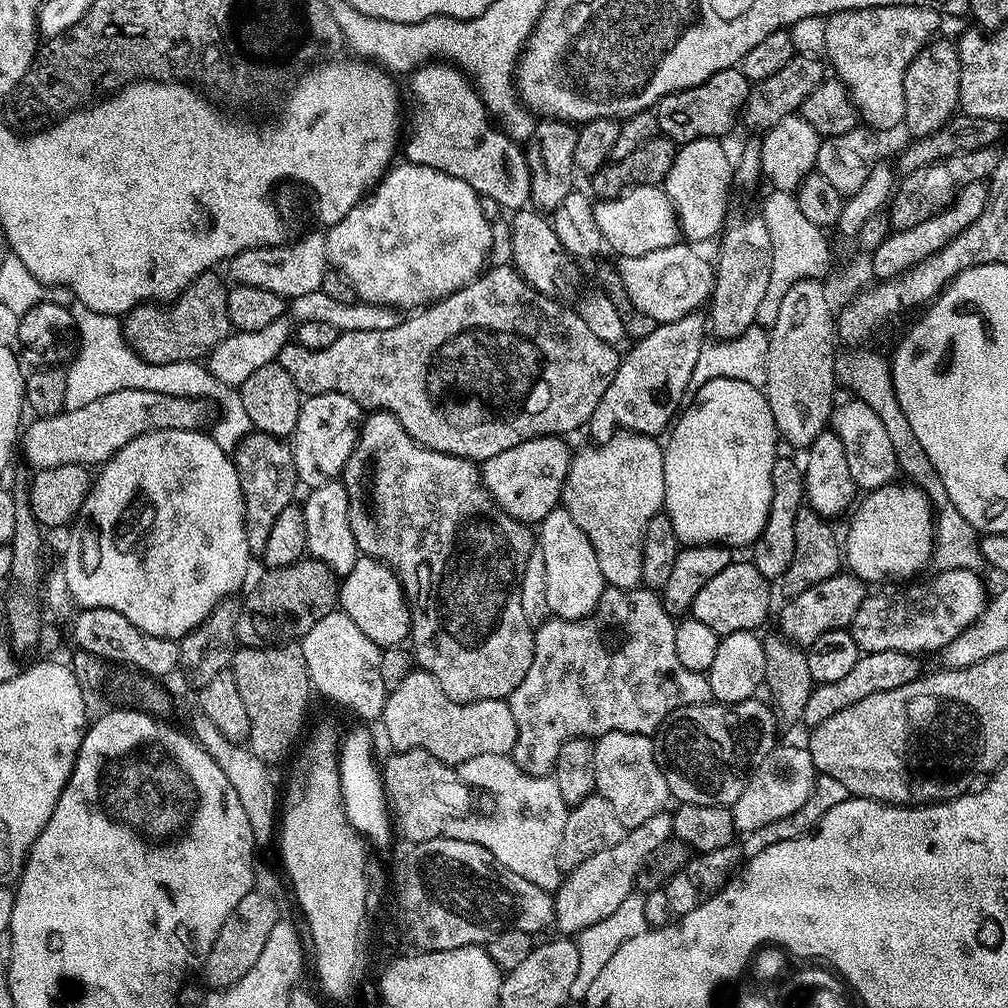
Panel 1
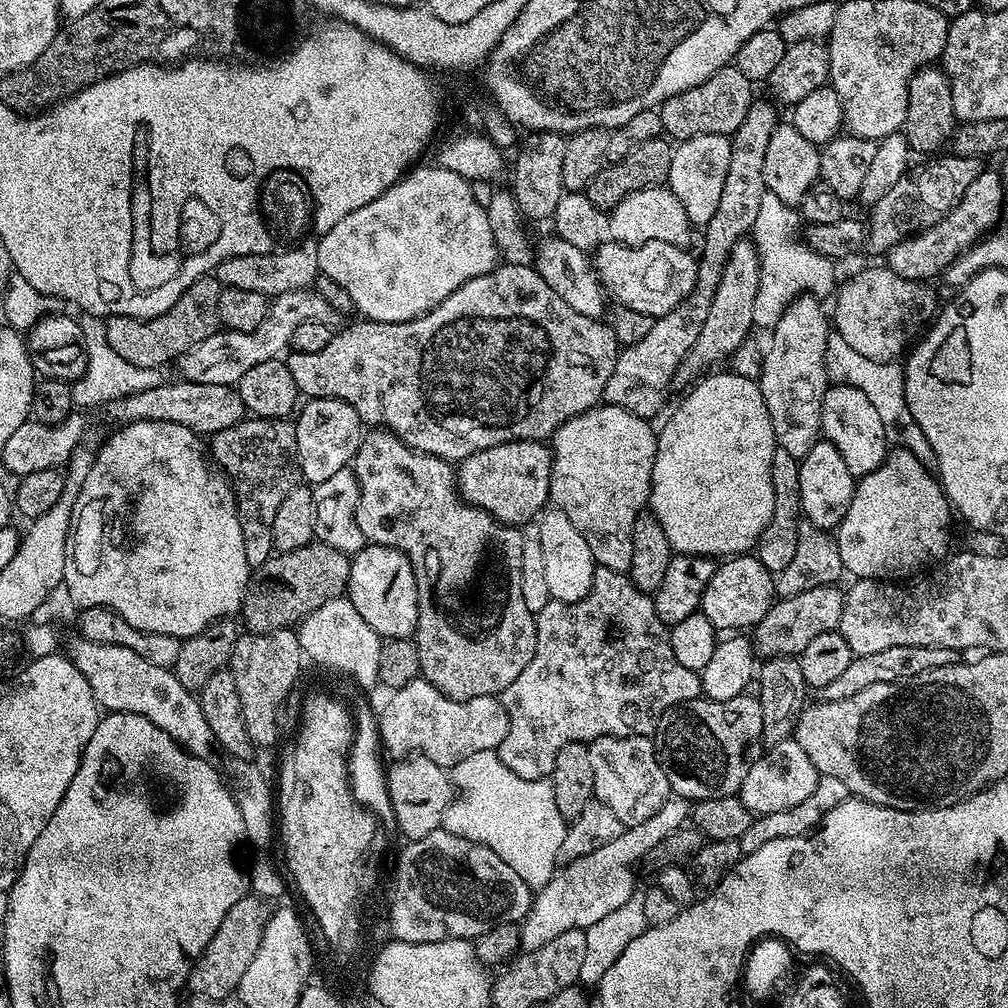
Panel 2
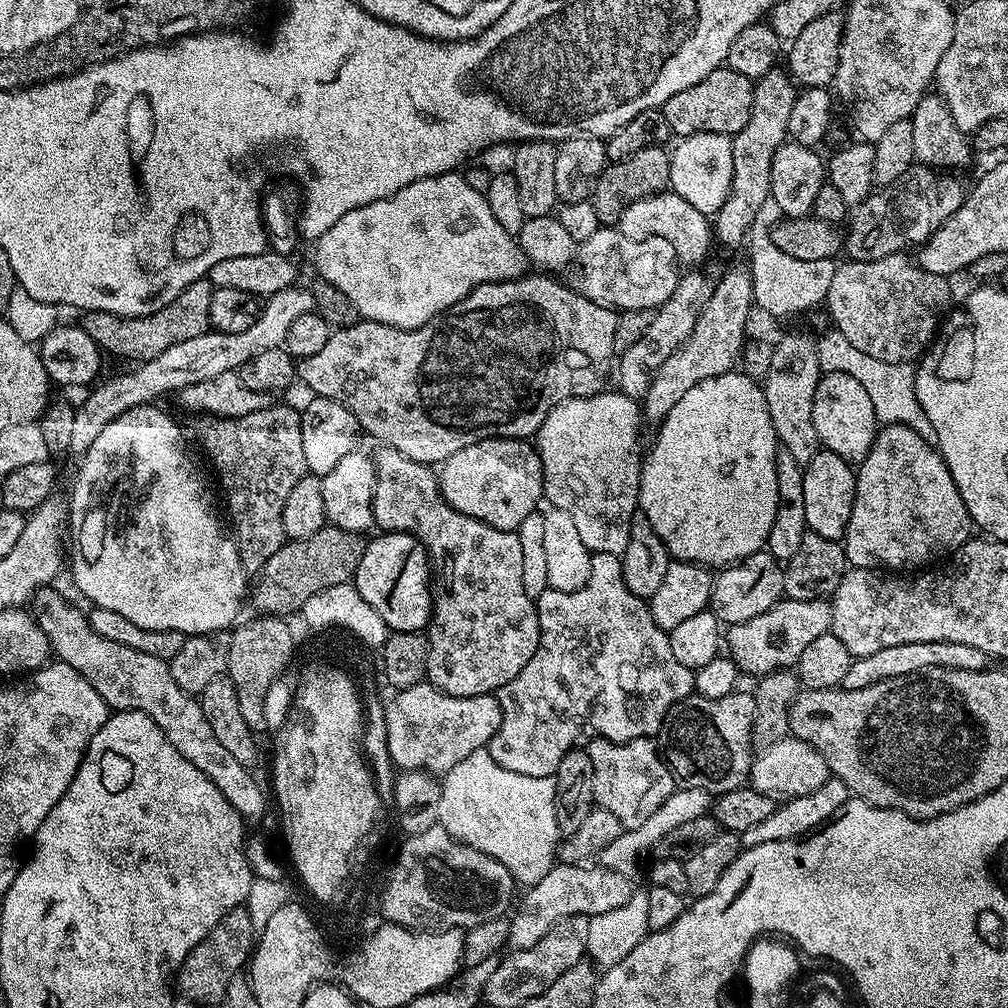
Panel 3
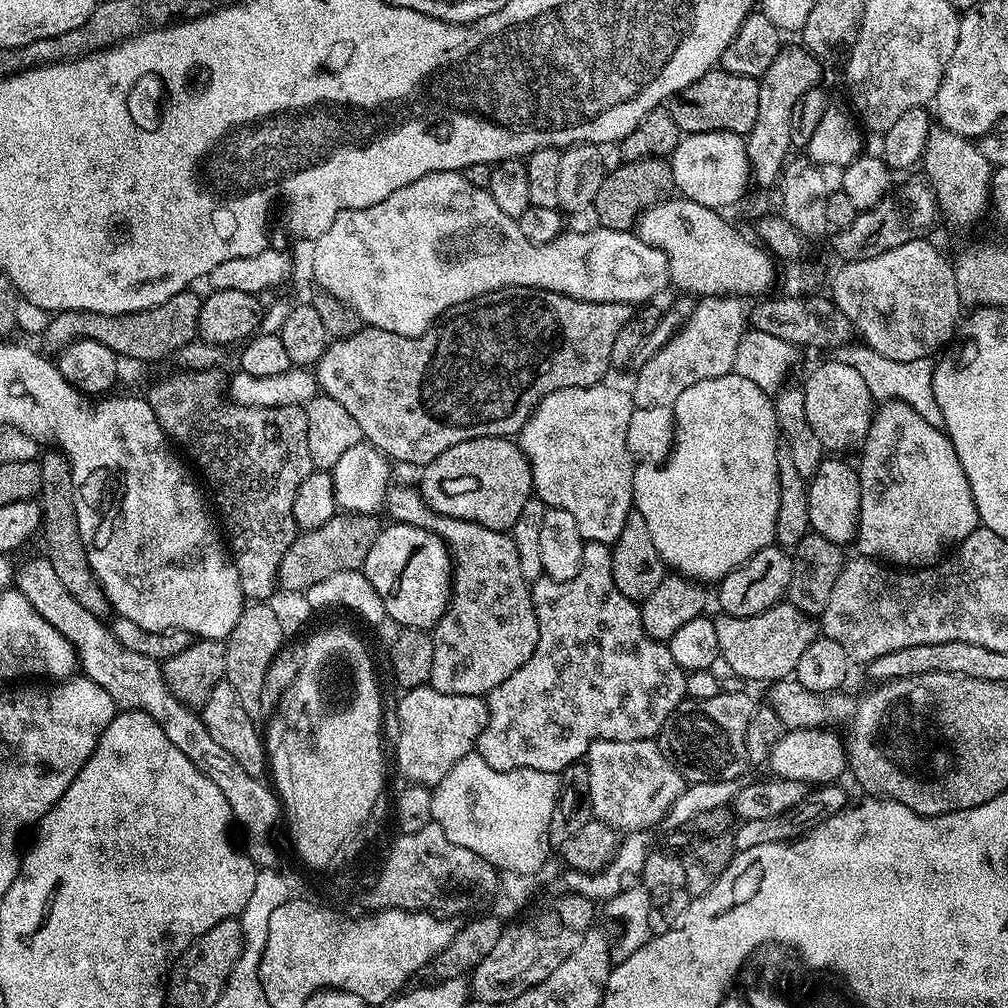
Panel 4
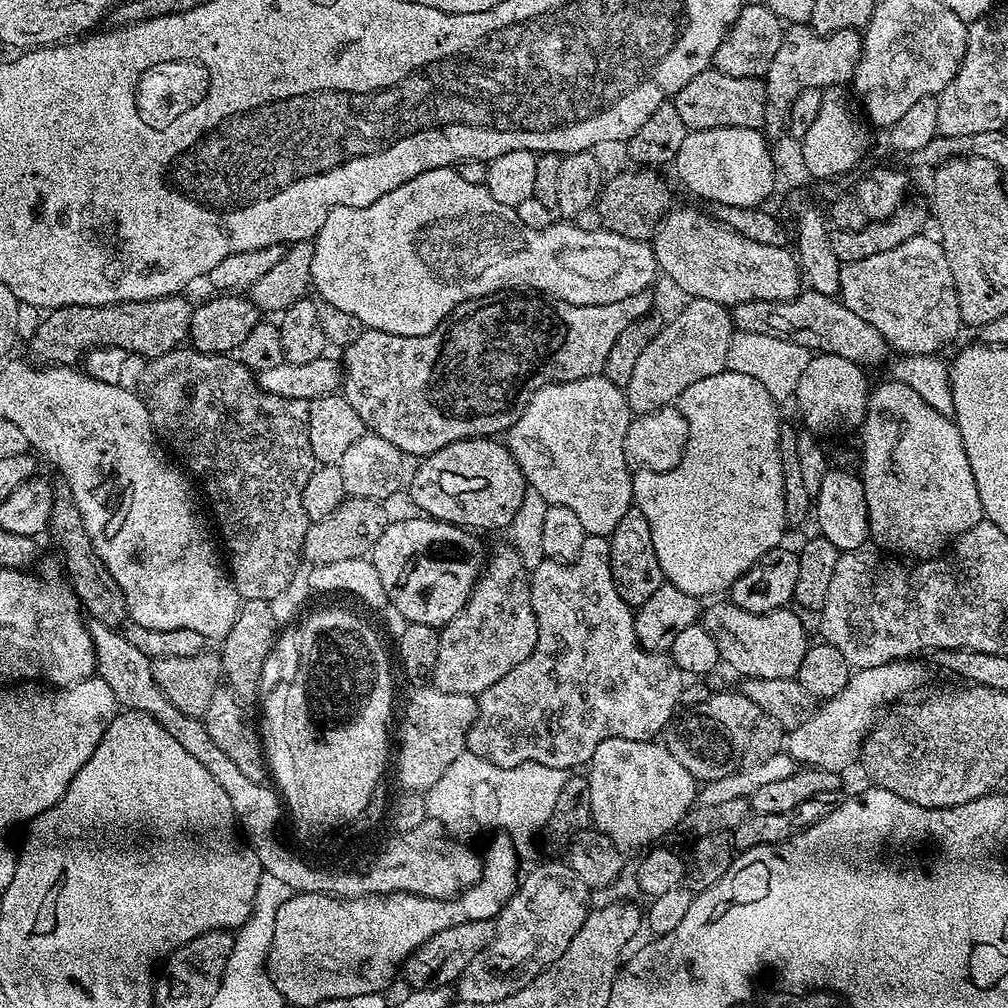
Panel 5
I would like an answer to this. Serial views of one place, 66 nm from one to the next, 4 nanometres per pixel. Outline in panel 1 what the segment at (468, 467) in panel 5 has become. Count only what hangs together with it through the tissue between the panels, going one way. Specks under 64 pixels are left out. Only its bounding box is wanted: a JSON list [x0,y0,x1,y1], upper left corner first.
[480,436,573,526]

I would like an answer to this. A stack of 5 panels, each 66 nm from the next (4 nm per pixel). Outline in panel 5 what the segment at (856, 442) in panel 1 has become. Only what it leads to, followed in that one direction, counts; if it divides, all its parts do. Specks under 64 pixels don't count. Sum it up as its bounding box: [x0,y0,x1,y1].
[794,354,870,437]

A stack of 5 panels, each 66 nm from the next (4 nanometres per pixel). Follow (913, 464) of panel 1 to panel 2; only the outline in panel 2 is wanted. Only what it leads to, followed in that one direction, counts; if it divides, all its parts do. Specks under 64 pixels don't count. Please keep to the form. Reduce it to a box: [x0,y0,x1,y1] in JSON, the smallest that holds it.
[824,330,935,467]

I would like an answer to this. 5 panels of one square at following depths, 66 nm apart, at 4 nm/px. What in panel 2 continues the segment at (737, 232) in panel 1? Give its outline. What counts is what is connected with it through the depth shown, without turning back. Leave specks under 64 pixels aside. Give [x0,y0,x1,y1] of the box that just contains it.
[676,239,758,385]

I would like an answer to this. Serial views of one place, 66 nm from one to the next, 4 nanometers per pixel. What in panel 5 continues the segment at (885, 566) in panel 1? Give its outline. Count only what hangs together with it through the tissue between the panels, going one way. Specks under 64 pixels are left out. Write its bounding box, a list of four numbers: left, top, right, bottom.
[859,378,985,561]

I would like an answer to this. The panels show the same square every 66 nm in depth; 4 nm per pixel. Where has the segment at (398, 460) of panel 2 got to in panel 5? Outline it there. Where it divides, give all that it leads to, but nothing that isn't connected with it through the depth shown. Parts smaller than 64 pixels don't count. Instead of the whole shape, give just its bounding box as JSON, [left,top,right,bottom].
[431,542,538,698]

